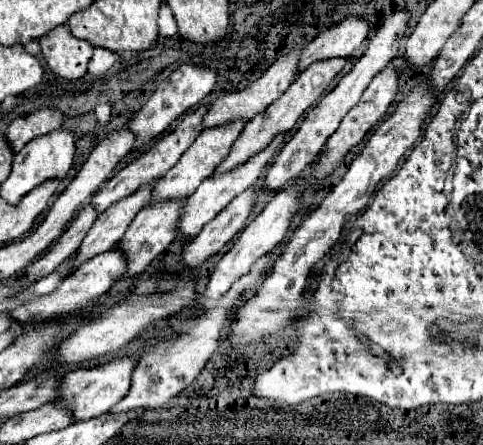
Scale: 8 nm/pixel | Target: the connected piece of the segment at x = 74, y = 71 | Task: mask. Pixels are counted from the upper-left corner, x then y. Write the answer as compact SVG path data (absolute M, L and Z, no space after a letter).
M61 25L55 31L49 31L49 35L41 37L39 41L43 49L43 59L47 61L49 69L63 77L63 79L81 79L87 73L87 63L93 57L93 45L85 43L71 35L71 31Z

